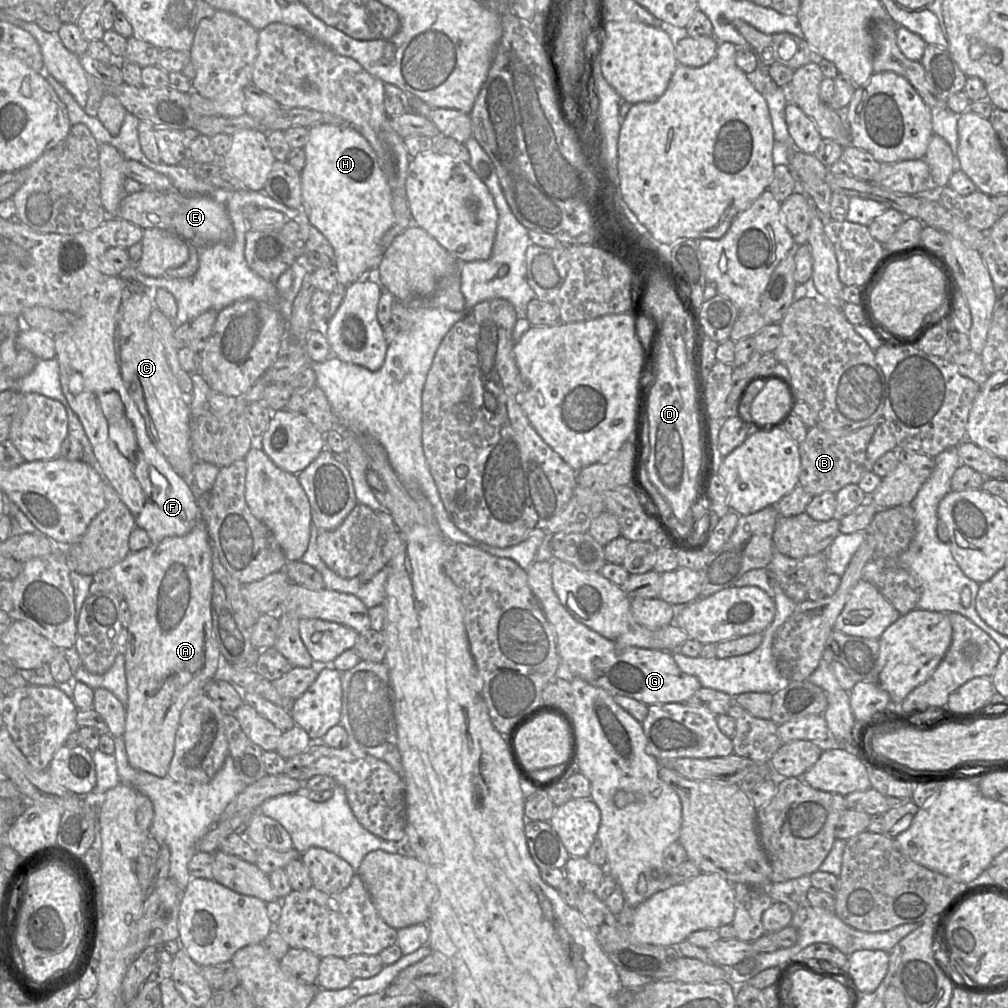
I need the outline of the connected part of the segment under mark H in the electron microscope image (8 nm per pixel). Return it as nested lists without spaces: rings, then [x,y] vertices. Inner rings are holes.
[[[322,124],[309,128],[308,140],[303,147],[305,166],[300,173],[303,211],[333,248],[337,270],[337,286],[330,295],[330,309],[325,317],[329,321],[339,308],[348,286],[365,278],[371,269],[379,267],[384,249],[381,239],[388,231],[395,216],[392,208],[392,191],[382,173],[376,154],[368,141],[349,125]]]

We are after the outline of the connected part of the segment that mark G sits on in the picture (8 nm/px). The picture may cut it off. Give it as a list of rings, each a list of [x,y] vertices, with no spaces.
[[[534,561],[526,570],[526,573],[529,587],[539,601],[547,620],[554,627],[557,635],[557,653],[559,656],[557,677],[568,681],[579,678],[593,686],[604,689],[611,695],[626,696],[646,705],[684,703],[701,688],[697,677],[684,673],[678,667],[672,656],[673,651],[619,646],[576,621],[562,606],[553,590],[550,561]]]

